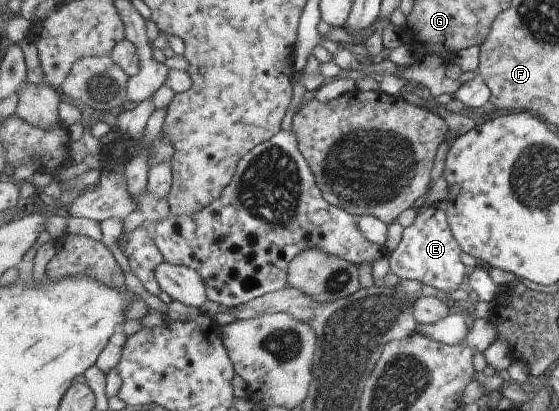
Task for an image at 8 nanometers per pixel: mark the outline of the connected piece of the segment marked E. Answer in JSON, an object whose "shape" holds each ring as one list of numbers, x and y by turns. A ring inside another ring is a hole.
{"shape":[[440,204,434,209,419,210,414,223,405,229,403,240,390,259,391,275,428,283,428,286,436,287,455,308,457,302,453,301,451,297,454,297,456,291,460,291,468,272,462,255,464,255,464,251,454,236,446,207],[446,293,450,295,450,298,445,296]]}

